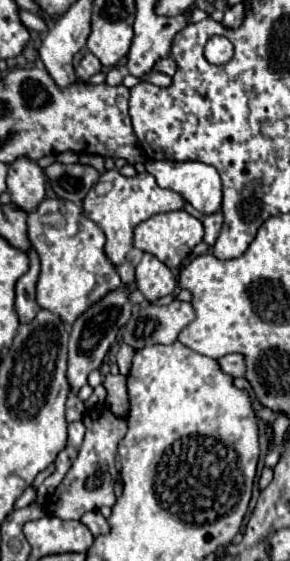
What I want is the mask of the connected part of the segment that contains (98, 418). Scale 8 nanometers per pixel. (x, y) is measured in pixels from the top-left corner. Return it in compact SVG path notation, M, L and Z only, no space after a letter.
M105 405L89 409L83 415L83 423L87 427L87 433L79 449L79 455L73 461L71 469L67 471L63 483L55 489L55 493L47 503L47 509L53 511L49 515L55 515L59 519L81 519L83 513L87 511L95 511L103 505L107 507L115 505L115 477L119 475L115 467L115 453L117 443L123 439L127 431L127 423L123 417L113 415L113 411L107 409Z

